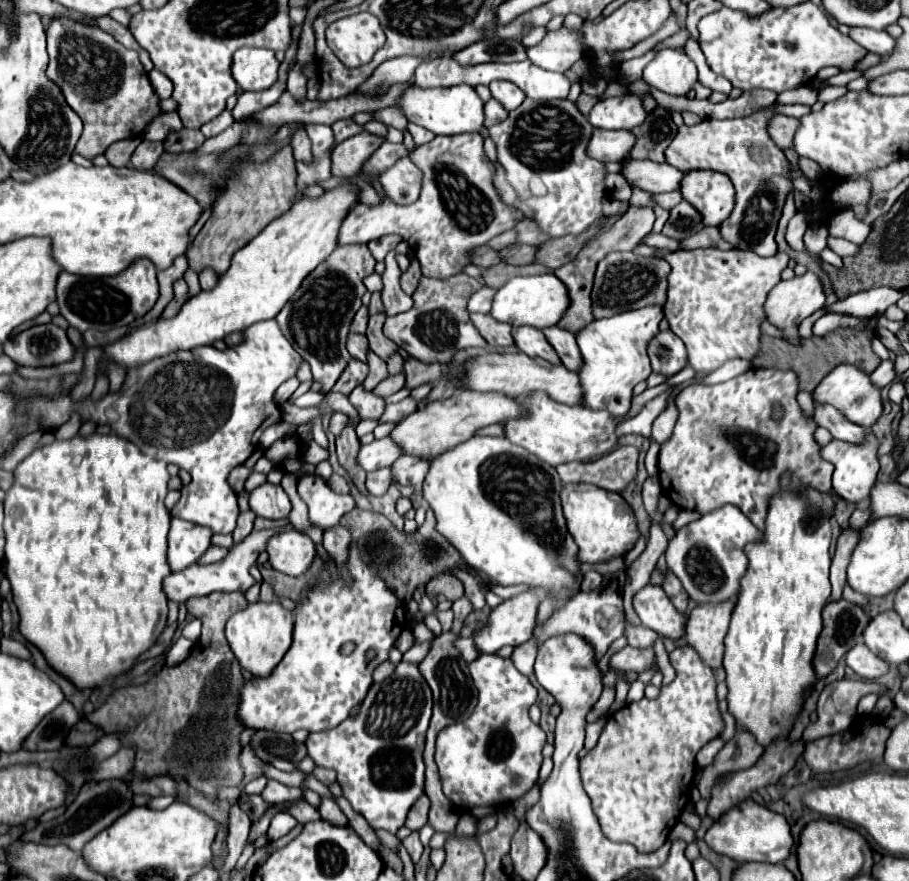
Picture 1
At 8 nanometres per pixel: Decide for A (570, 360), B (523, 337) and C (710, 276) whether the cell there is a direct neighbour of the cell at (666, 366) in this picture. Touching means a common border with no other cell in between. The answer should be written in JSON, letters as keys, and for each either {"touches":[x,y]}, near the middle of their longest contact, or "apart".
{"A":"apart","B":"apart","C":{"touches":[682,341]}}

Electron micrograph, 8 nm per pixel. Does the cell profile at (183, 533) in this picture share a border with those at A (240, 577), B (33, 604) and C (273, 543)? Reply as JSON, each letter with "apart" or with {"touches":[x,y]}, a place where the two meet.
{"A":{"touches":[185,567]},"B":{"touches":[167,546]},"C":"apart"}

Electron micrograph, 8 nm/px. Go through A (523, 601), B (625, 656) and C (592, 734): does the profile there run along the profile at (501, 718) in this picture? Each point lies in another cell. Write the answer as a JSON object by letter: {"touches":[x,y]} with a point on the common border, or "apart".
{"A":{"touches":[487,652]},"B":"apart","C":"apart"}

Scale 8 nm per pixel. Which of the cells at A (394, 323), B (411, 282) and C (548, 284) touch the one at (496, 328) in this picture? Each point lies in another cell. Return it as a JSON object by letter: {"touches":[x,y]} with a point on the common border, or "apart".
{"A":{"touches":[478,330]},"B":"apart","C":{"touches":[501,321]}}

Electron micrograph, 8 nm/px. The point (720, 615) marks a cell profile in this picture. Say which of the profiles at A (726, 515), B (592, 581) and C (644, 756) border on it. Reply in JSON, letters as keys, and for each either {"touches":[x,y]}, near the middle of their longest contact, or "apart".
{"A":{"touches":[716,602]},"B":"apart","C":{"touches":[700,656]}}

